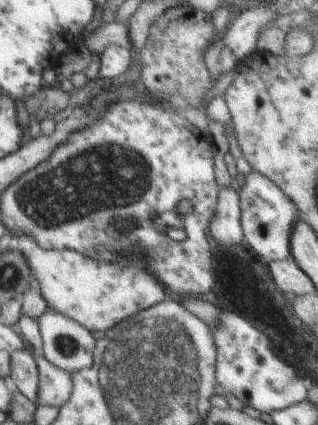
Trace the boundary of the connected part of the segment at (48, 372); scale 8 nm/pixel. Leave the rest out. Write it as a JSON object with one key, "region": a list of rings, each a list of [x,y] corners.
{"region":[[[36,354],[35,359],[39,363],[39,399],[35,404],[60,409],[70,399],[72,374],[52,367],[52,363],[46,361],[42,354]]]}

